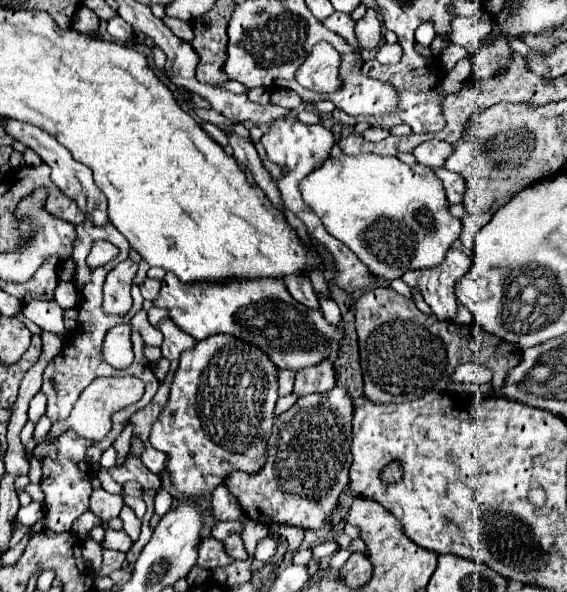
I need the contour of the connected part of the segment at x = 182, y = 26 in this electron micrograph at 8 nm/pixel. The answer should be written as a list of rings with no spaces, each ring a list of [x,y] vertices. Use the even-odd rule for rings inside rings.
[[[165,17],[163,21],[165,21],[165,25],[167,25],[179,39],[183,39],[183,41],[191,41],[191,37],[195,37],[195,35],[191,33],[191,23],[189,23],[189,21],[175,19],[175,17]]]

